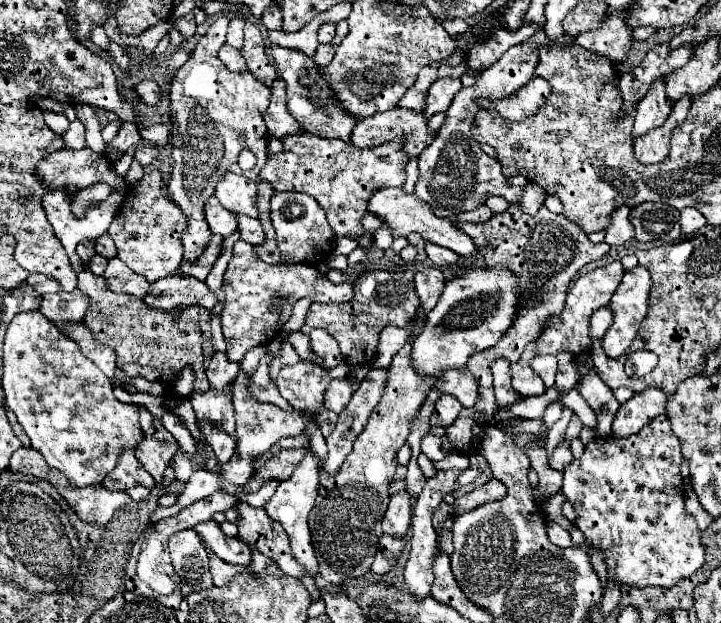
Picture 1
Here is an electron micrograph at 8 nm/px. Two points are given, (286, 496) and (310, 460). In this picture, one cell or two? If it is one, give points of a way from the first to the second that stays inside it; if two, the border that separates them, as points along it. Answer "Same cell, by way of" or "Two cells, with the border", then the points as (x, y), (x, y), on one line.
Same cell, by way of (294, 493)

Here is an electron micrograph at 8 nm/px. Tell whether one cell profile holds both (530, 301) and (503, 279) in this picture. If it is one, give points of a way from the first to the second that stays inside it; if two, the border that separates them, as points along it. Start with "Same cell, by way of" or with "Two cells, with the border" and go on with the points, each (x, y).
Two cells, with the border (513, 323), (519, 310), (520, 291), (518, 277), (509, 267), (503, 267), (502, 265), (496, 267), (486, 266)

